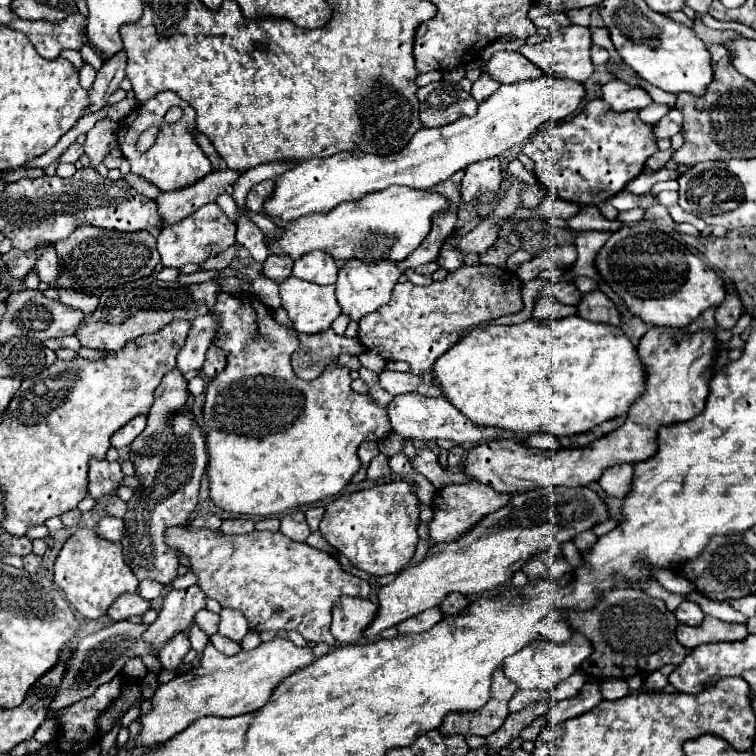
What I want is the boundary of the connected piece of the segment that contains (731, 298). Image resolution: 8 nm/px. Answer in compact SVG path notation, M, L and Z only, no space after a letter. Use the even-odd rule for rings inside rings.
M728 293L728 299L716 309L716 325L720 329L732 329L736 325L736 321L742 315L742 303L734 293Z

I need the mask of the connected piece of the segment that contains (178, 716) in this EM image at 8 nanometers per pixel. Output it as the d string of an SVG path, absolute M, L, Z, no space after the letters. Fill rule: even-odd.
M272 639L268 643L262 643L260 647L252 651L240 651L238 655L226 657L208 641L200 659L200 667L176 675L172 681L158 685L154 697L150 699L152 709L144 715L140 715L136 721L140 723L142 731L136 737L128 737L124 749L134 747L152 747L160 745L170 739L170 735L180 733L188 723L214 715L214 717L236 717L244 713L252 713L268 701L268 695L274 691L276 683L280 679L292 675L294 671L314 663L316 657L312 655L310 647L296 647L288 639Z

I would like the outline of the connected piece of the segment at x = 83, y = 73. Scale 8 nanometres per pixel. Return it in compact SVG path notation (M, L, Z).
M84 61L82 69L79 71L80 85L87 91L92 87L96 77L96 71Z

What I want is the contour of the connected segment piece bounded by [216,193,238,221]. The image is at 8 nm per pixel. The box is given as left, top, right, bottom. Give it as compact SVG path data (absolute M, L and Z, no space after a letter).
M222 193L222 195L218 195L216 197L216 203L220 205L220 209L234 221L236 219L236 215L238 215L238 209L236 209L236 203L234 203L234 199L228 195L228 193Z

